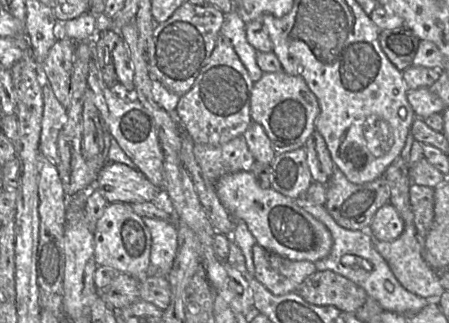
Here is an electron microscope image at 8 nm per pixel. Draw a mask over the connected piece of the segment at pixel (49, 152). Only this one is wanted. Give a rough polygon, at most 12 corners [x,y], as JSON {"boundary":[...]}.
{"boundary":[[43,85],[39,151],[59,164],[58,135],[67,109]]}

